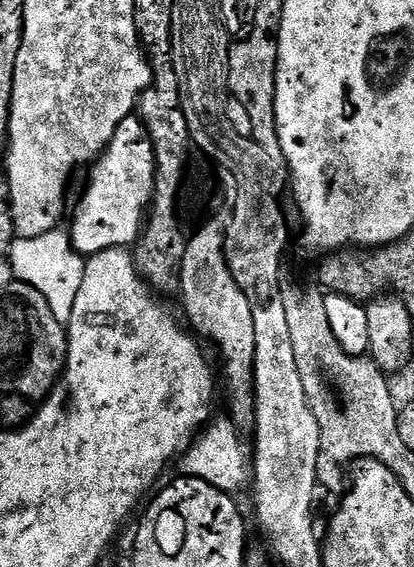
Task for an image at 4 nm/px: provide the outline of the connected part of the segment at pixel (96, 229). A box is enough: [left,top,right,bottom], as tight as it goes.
[71,116,155,256]

